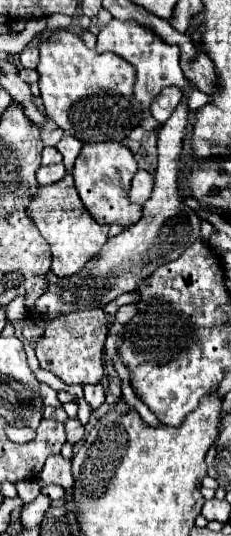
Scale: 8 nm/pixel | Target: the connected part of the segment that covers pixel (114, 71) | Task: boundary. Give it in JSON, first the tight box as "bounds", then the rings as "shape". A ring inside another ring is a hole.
{"bounds":[38,29,142,143],"shape":[[[60,29],[40,43],[38,85],[44,109],[50,121],[54,121],[66,135],[72,135],[84,143],[98,141],[124,141],[126,135],[140,125],[142,111],[134,101],[134,67],[114,53],[98,53],[88,49],[80,35]]]}

